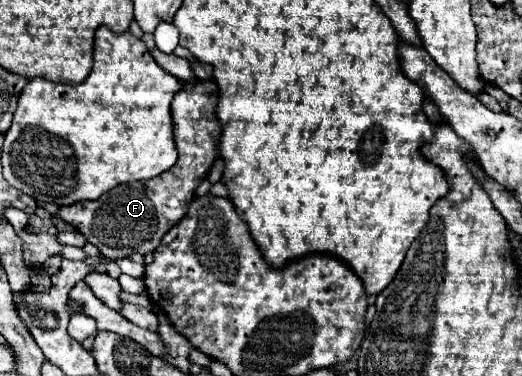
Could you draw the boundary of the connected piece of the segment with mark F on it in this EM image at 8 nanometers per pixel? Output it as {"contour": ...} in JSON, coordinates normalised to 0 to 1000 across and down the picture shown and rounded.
{"contour":[[[379,210],[372,221],[352,215],[349,237],[326,279],[333,322],[333,375],[341,391],[337,439],[287,481],[226,492],[184,535],[157,535],[115,551],[111,577],[134,593],[146,614],[153,614],[207,689],[222,694],[253,673],[291,673],[307,652],[318,614],[356,572],[360,540],[372,529],[375,497],[395,476],[406,434],[418,418],[421,322],[410,301],[414,274],[418,231],[406,210]]]}

